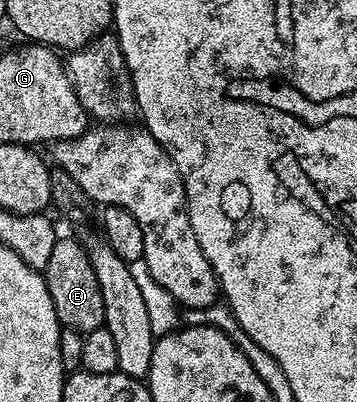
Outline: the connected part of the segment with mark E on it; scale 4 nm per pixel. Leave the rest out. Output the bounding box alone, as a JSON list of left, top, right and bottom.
[41,239,105,334]

